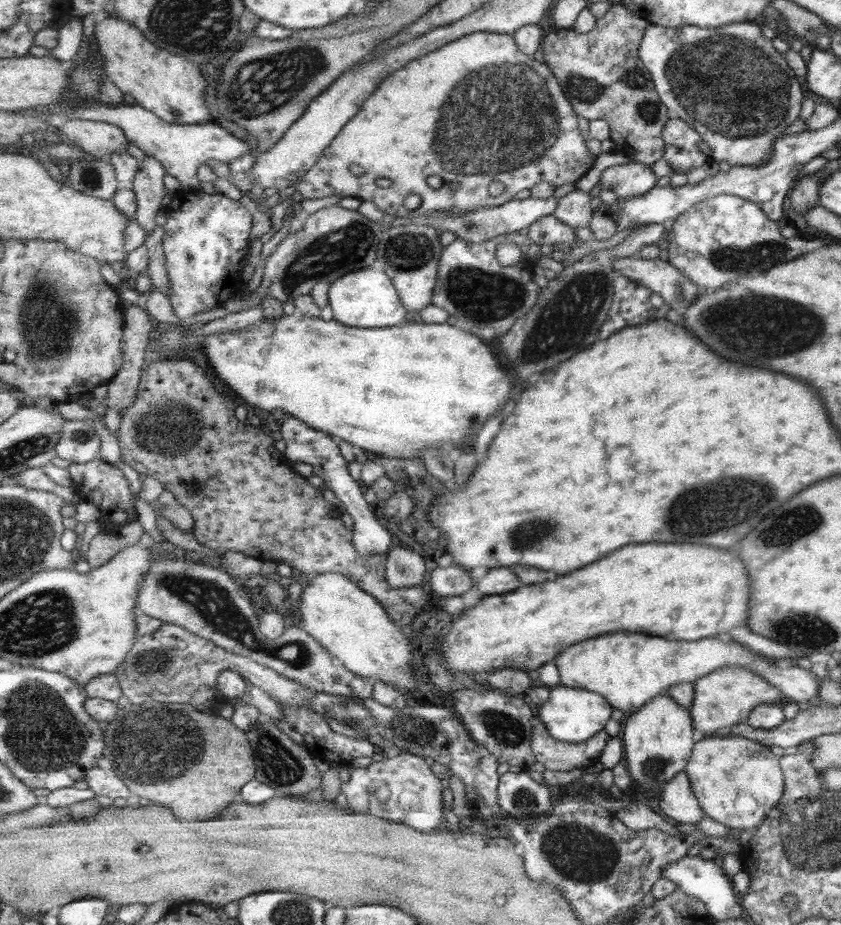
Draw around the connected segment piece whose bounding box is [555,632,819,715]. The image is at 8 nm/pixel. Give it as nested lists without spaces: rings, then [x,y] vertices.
[[[619,632],[591,638],[581,644],[572,644],[555,658],[555,662],[559,669],[561,685],[595,691],[605,696],[615,709],[623,711],[626,715],[638,712],[647,702],[667,693],[673,686],[683,682],[695,683],[701,677],[724,666],[744,666],[747,670],[755,671],[784,694],[786,701],[797,705],[808,705],[809,699],[818,696],[819,692],[819,680],[810,669],[786,663],[772,665],[767,658],[763,660],[763,657],[755,656],[754,652],[749,652],[734,640],[723,643],[720,637],[673,641],[659,638],[657,635]]]

